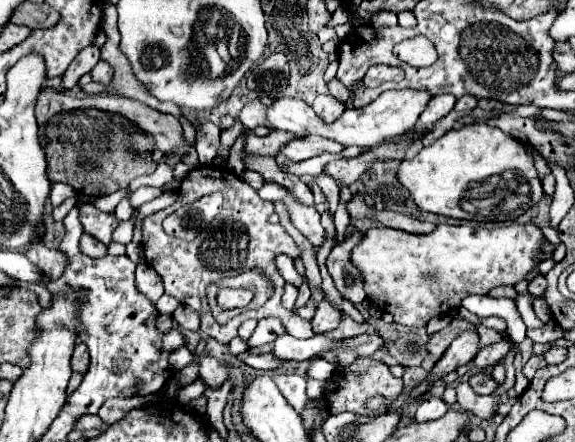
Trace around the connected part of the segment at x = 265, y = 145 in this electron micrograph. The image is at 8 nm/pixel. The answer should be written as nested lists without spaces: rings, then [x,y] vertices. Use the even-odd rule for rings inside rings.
[[[243,128],[243,136],[245,136],[243,150],[247,154],[253,154],[253,156],[277,156],[279,150],[285,144],[289,144],[289,140],[297,138],[297,134],[283,132],[283,130],[271,130],[265,138],[259,138],[247,128]]]

